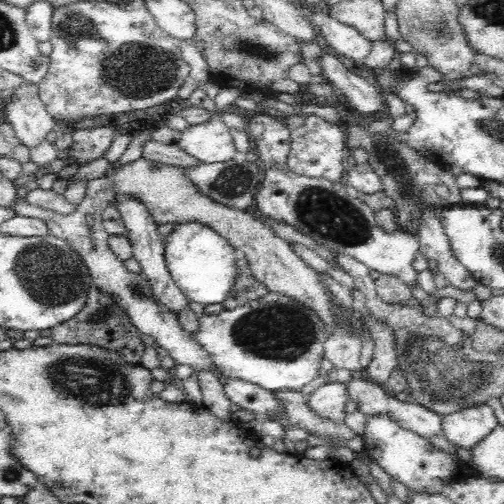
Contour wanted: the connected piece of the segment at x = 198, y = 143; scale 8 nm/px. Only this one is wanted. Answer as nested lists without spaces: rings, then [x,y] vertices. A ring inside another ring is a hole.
[[[213,114],[207,122],[186,128],[178,146],[205,165],[241,157],[229,129],[218,114]]]

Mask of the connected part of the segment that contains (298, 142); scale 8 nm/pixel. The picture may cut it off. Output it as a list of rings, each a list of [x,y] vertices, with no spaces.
[[[308,114],[303,127],[293,133],[292,146],[288,154],[288,168],[296,174],[309,176],[310,178],[324,178],[330,182],[341,182],[346,179],[346,157],[347,147],[344,130],[340,126],[323,120],[320,116]]]

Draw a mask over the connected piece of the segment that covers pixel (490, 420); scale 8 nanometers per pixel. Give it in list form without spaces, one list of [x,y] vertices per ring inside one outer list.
[[[489,404],[461,407],[442,417],[443,435],[455,446],[469,450],[499,425]]]

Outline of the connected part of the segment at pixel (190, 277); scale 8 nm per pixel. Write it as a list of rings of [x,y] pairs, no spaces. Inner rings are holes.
[[[196,222],[177,224],[165,237],[165,261],[171,277],[192,302],[222,303],[236,280],[235,248],[211,227]]]

